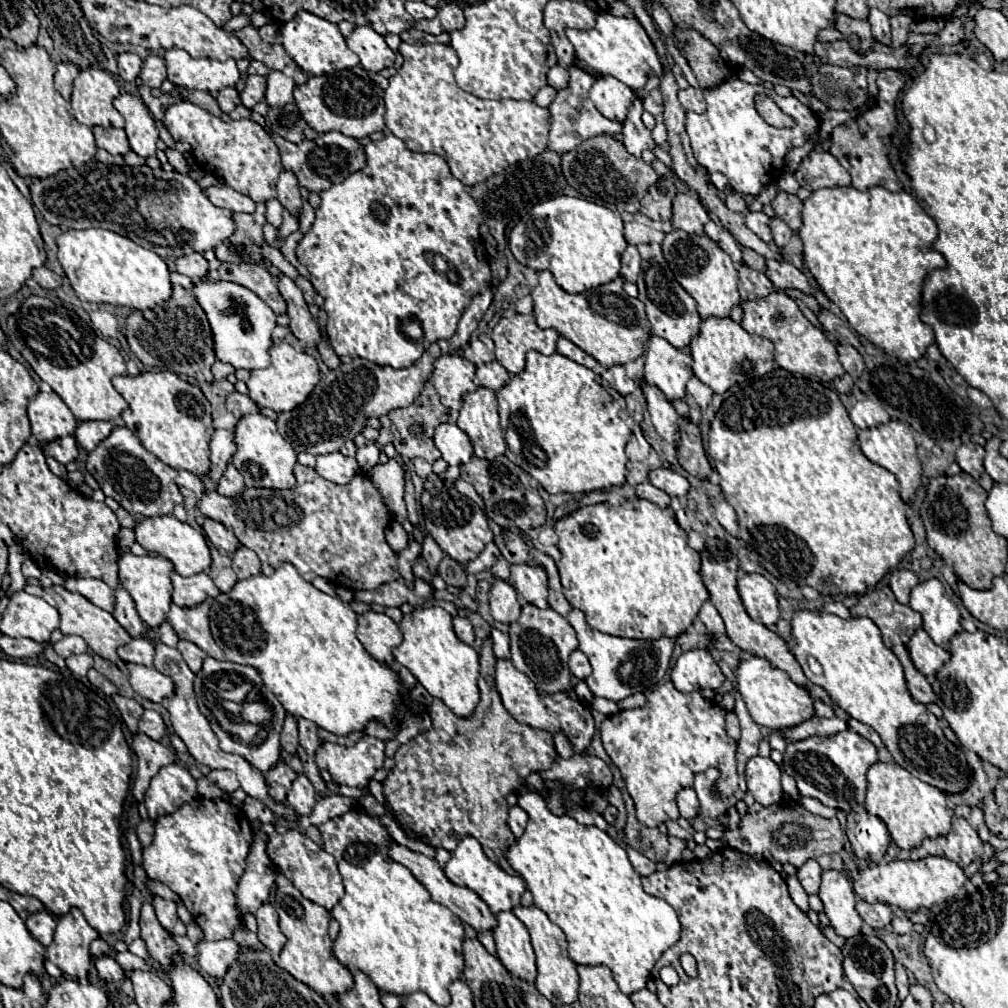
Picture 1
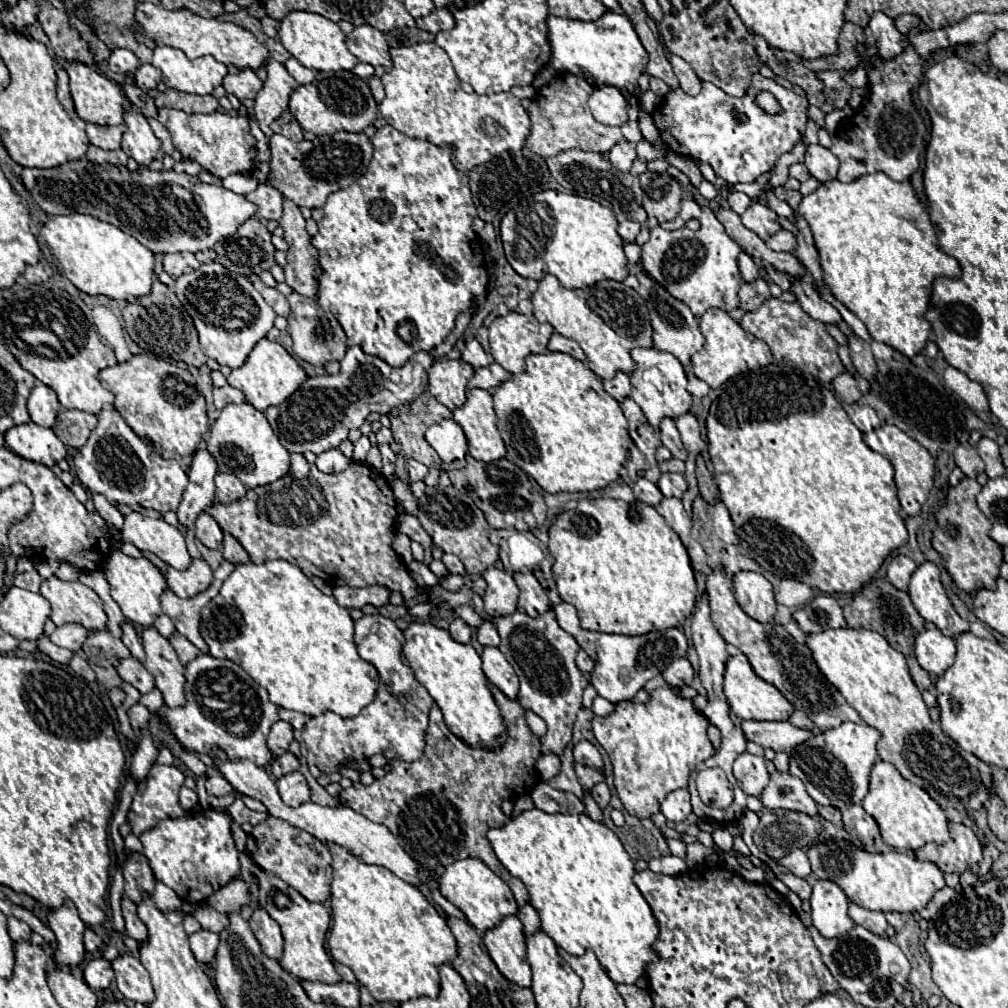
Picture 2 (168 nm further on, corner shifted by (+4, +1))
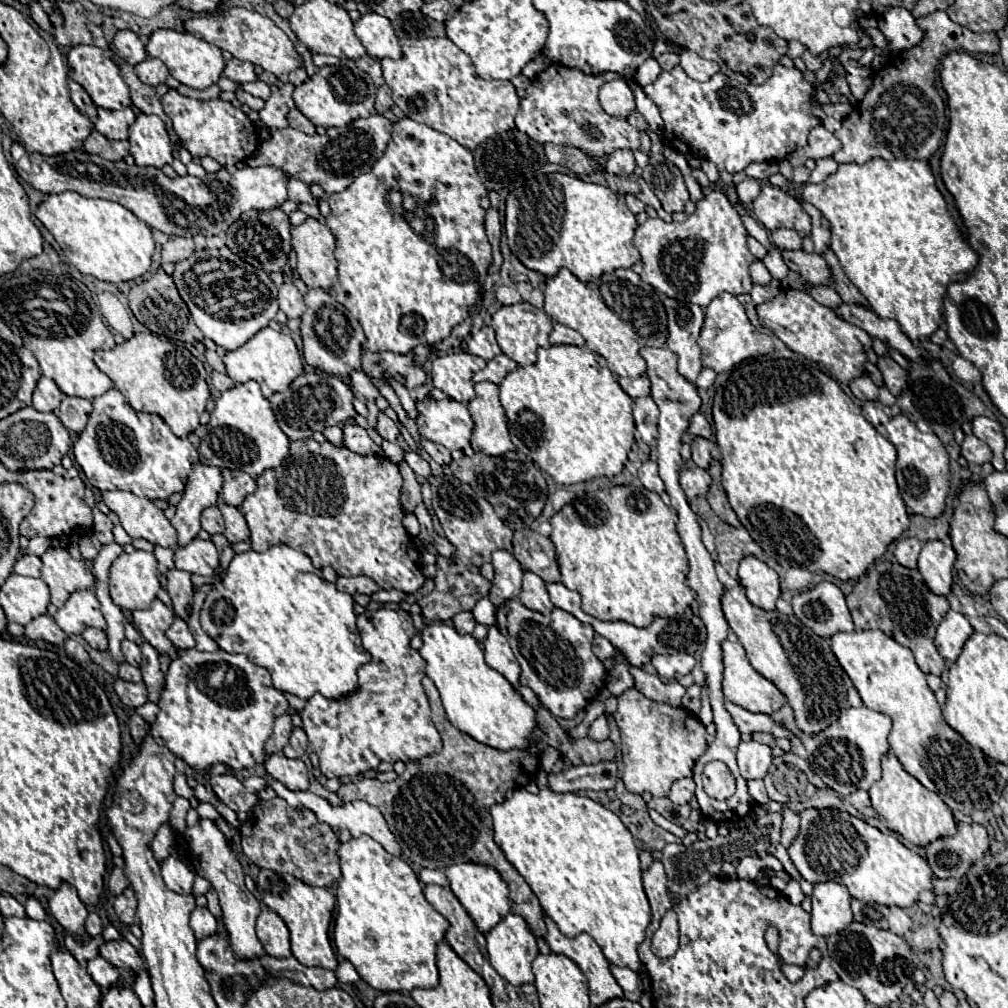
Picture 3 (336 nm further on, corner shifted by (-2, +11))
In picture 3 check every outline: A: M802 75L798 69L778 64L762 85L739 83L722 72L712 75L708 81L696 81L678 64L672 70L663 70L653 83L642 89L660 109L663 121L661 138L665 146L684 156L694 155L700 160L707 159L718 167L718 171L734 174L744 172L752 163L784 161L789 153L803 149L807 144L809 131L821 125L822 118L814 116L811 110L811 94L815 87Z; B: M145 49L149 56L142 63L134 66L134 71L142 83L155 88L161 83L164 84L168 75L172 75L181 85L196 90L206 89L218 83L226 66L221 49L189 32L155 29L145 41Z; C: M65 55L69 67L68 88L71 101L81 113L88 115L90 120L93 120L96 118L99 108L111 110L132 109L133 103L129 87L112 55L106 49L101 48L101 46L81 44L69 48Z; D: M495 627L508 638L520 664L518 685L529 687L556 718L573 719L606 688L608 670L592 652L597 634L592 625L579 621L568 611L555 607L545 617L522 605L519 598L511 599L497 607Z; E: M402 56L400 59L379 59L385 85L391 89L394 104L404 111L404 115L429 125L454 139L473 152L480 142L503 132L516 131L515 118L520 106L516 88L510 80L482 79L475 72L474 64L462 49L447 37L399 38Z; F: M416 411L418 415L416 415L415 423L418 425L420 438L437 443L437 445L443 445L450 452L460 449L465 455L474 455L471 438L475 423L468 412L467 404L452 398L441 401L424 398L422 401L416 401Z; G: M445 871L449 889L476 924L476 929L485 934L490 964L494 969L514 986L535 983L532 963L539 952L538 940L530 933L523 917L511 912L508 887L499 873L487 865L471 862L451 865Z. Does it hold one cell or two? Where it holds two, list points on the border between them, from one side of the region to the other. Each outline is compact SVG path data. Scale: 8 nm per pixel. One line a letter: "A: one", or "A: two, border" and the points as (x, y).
A: one
B: two, border (148, 56), (158, 58), (165, 65), (169, 74)
C: two, border (69, 78), (75, 80), (83, 88), (98, 108)
D: one
E: one
F: one
G: two, border (511, 912), (497, 923), (484, 933)

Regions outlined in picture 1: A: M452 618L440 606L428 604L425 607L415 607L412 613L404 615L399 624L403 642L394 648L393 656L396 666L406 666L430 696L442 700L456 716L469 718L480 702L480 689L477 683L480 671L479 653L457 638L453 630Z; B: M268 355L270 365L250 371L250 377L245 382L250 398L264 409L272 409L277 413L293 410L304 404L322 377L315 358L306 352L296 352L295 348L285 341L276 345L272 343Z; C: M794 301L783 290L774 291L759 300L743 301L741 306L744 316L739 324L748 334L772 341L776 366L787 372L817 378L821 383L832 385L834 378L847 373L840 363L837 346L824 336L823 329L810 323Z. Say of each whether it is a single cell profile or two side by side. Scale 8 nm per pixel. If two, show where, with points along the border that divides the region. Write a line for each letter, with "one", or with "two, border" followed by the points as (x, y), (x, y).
A: one
B: one
C: one

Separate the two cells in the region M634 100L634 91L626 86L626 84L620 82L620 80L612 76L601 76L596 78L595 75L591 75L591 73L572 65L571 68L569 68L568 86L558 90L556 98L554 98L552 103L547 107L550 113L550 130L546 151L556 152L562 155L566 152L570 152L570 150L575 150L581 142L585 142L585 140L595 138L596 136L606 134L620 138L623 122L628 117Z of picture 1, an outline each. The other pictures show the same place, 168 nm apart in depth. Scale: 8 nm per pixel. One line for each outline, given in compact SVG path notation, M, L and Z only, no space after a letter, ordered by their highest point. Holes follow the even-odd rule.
M575 65L569 68L568 86L558 90L556 98L547 107L550 113L550 130L546 151L562 155L570 152L570 150L575 150L581 142L585 142L585 140L595 138L596 136L606 134L620 138L623 123L608 120L608 118L602 116L589 98L589 91L592 89L595 79L595 75L581 70L581 68L577 68Z
M612 76L595 79L589 98L594 107L608 120L623 123L635 100L634 91Z

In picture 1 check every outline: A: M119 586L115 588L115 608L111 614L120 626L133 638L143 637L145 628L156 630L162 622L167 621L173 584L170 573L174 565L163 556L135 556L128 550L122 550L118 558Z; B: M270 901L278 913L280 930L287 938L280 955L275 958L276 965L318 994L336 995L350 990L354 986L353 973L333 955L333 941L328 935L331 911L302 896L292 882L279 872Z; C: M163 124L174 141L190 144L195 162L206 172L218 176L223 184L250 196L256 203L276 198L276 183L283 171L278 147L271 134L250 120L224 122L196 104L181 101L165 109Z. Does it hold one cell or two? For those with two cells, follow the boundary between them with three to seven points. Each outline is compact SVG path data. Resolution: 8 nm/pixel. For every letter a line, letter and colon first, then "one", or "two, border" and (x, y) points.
A: two, border (119, 585), (125, 589), (133, 601), (135, 609), (145, 627)
B: one
C: one

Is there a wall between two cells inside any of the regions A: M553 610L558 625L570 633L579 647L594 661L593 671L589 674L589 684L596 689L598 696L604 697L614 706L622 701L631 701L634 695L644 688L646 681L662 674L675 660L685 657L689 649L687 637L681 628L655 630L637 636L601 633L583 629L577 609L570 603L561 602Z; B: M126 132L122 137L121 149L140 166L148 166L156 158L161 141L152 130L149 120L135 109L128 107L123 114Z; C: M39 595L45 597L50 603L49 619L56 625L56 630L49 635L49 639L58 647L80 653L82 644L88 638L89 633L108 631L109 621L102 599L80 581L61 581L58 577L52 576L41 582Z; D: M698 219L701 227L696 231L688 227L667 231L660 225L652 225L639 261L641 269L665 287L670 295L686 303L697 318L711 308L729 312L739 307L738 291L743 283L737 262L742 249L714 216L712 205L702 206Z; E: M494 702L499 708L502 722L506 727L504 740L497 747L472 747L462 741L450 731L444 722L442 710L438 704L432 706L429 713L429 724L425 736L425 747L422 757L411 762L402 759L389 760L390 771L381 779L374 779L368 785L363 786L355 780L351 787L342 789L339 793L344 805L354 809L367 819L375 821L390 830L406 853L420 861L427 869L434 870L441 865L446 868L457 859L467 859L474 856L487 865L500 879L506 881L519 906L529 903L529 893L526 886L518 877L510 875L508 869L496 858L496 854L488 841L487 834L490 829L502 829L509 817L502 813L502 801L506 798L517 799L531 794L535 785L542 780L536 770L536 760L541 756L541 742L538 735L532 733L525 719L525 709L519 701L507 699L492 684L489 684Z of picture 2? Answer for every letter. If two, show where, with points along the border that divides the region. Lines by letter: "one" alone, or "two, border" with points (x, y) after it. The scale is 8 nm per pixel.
A: one
B: one
C: two, border (56, 626), (64, 625), (67, 622), (74, 622), (80, 625), (88, 634)
D: one
E: one

